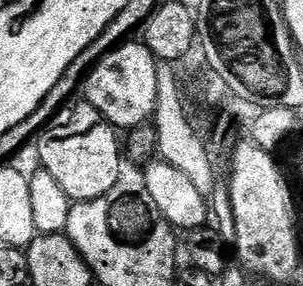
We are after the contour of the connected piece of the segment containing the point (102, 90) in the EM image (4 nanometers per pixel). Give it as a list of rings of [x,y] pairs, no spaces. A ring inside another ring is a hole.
[[[143,42],[124,43],[107,52],[99,63],[87,72],[82,84],[83,98],[117,129],[145,126],[155,116],[158,105],[158,60]]]

